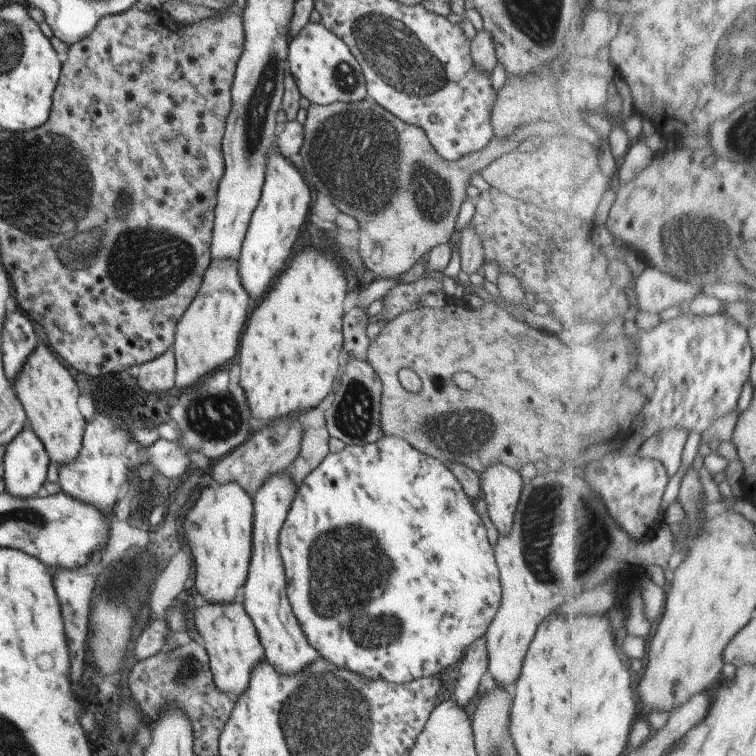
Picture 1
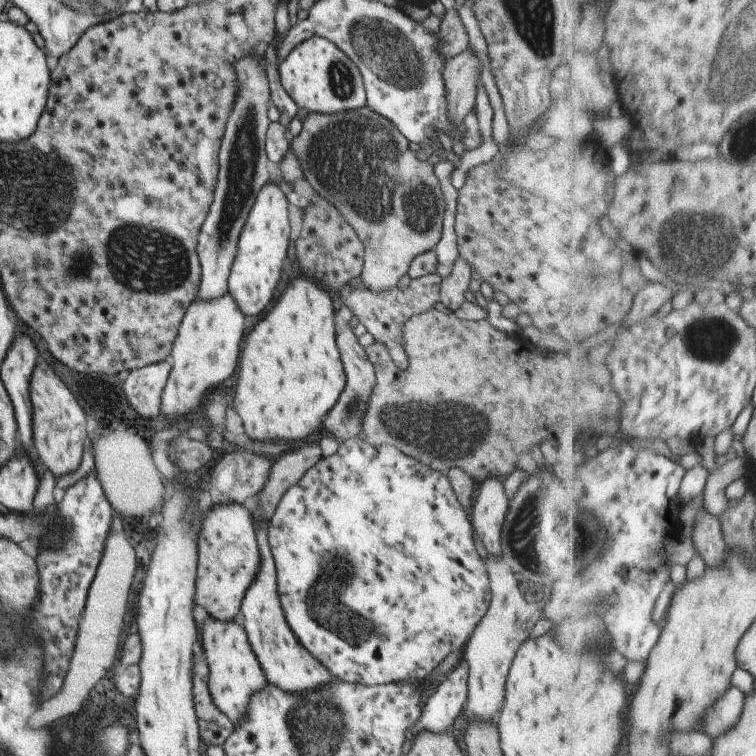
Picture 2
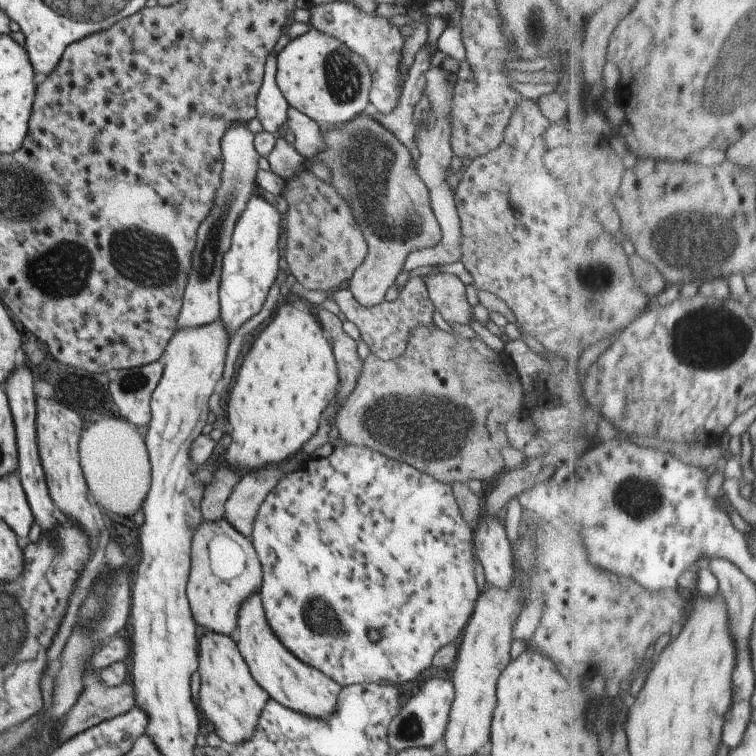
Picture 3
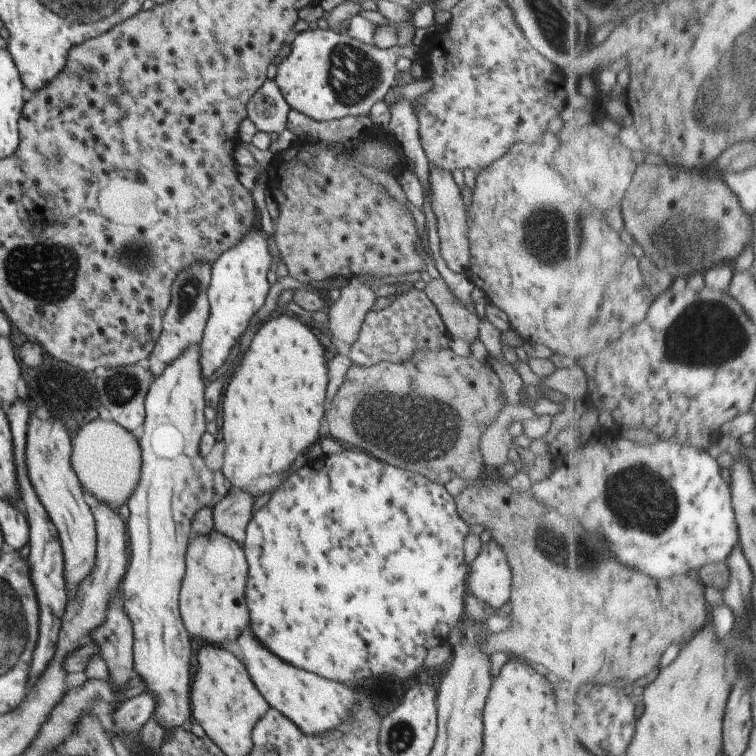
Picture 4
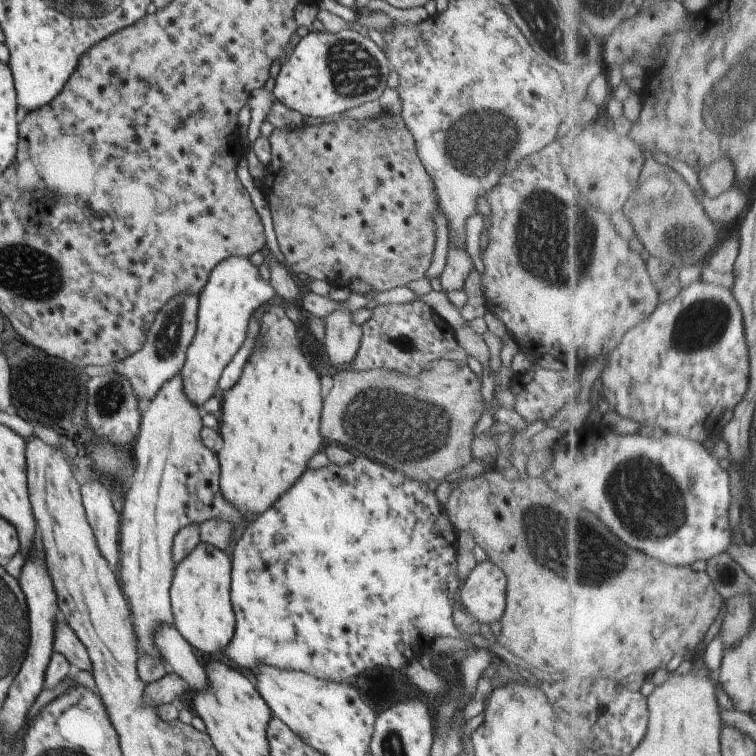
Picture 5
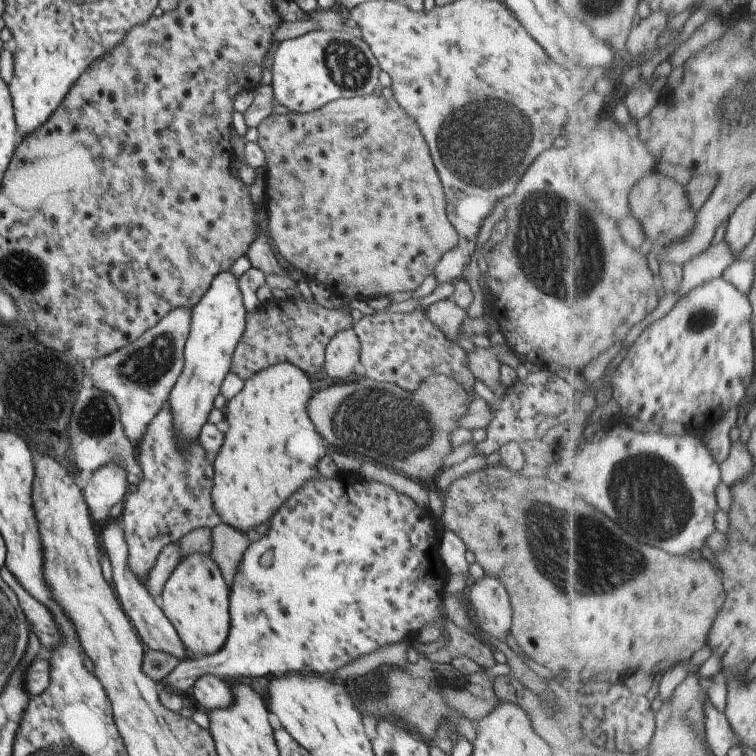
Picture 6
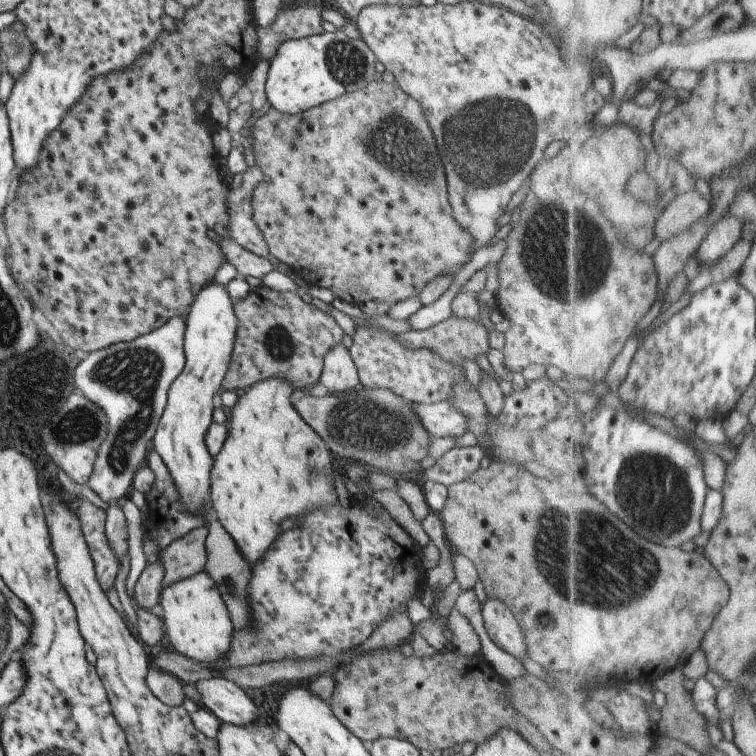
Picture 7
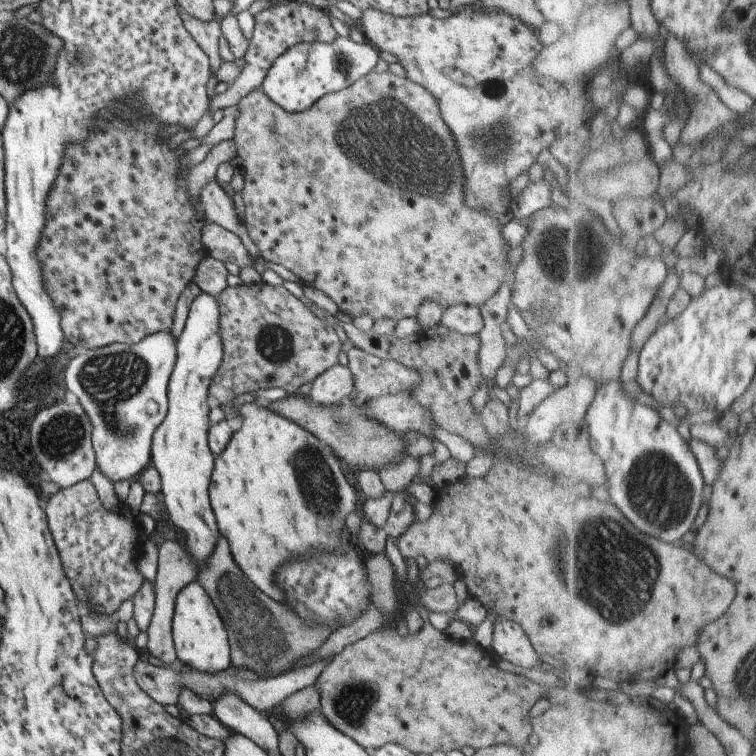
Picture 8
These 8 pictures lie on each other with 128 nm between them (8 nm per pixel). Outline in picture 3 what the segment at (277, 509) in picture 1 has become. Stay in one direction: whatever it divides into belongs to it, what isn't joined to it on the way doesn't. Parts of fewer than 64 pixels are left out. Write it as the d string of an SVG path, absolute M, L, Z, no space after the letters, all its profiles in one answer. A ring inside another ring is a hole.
M259 591L251 594L239 605L233 639L239 654L249 667L252 679L271 699L295 712L316 719L324 719L324 716L329 716L334 711L341 687L322 672L299 660L280 644L271 627L268 627Z

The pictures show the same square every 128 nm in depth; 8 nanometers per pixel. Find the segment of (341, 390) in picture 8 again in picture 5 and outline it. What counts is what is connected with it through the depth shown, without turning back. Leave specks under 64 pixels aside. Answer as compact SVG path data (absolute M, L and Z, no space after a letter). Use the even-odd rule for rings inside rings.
M337 308L329 312L325 320L324 347L328 362L337 370L353 362L360 342L360 326L353 324L349 310Z

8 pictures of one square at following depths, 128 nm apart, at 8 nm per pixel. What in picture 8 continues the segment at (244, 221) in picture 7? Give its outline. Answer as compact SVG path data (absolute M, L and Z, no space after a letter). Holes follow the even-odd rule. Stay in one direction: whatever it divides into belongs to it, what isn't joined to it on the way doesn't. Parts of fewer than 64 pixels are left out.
M209 182L199 193L200 206L204 210L209 223L232 232L244 244L248 255L255 260L258 250L255 243L249 238L246 226L237 219L237 212L233 207L231 197L221 189L216 182Z

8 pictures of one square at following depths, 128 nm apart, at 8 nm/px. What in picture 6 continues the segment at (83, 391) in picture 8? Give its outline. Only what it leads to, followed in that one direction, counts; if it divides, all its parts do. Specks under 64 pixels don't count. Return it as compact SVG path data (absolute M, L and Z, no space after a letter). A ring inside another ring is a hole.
M173 308L133 342L93 360L92 366L83 371L95 388L116 400L120 424L134 451L147 424L153 415L160 411L181 372L184 363L182 350L189 332L190 318L189 308ZM105 463L93 472L83 488L82 497L95 528L108 523L109 510L128 494L125 471L113 463Z

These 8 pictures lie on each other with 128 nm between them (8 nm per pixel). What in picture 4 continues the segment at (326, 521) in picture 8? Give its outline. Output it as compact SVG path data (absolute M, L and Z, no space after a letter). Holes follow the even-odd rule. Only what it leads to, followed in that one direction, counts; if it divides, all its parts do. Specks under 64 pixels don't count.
M291 313L280 314L279 316L266 317L264 321L259 325L259 330L256 330L247 350L242 354L242 359L239 365L236 367L237 372L231 376L231 380L225 388L225 394L221 398L221 434L223 434L223 444L225 444L225 456L223 456L223 462L221 471L224 477L229 480L231 486L243 489L247 491L255 500L255 498L263 493L271 492L275 490L275 486L279 486L281 478L285 478L287 470L289 470L289 464L293 462L293 458L297 454L301 454L307 446L311 446L315 440L317 440L317 432L319 432L319 420L323 418L323 396L325 396L325 386L327 386L327 362L323 357L323 347L315 335L311 333L309 327L300 322L301 316L293 315Z

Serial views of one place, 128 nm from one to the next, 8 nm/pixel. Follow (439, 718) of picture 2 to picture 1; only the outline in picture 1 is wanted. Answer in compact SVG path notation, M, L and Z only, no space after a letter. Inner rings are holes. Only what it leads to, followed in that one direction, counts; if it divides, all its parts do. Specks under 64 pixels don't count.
M483 636L476 638L459 660L457 684L453 688L453 700L463 708L473 698L479 686L479 678L488 671L488 656Z

